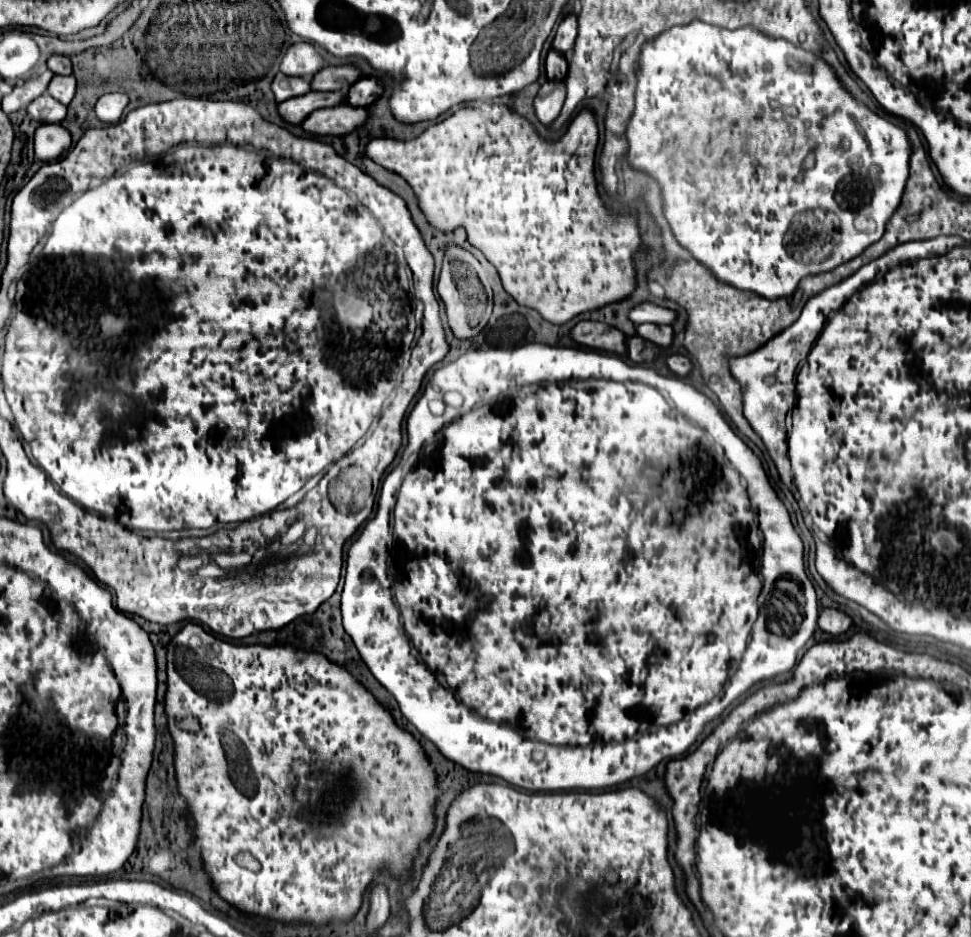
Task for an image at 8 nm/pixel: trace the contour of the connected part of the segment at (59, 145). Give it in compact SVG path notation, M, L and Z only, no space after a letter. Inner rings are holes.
M41 125L35 131L35 157L39 161L55 161L71 147L71 135L61 125Z

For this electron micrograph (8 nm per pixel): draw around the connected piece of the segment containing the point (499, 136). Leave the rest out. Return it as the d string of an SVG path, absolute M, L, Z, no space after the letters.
M487 103L487 105L479 105L479 107L465 107L459 109L455 113L451 113L447 119L443 119L441 123L431 125L427 131L423 131L417 139L413 141L397 141L397 139L371 139L365 145L365 153L371 161L375 161L377 165L391 169L395 173L399 173L403 179L407 179L407 183L413 187L415 195L419 197L419 207L425 211L429 223L437 229L443 231L453 231L457 225L463 225L467 229L469 241L471 245L475 245L485 257L487 261L499 271L503 289L519 303L519 305L527 305L531 309L537 309L541 313L543 319L551 321L551 323L565 323L569 319L573 319L579 313L603 307L607 303L615 303L621 301L625 297L629 297L635 289L635 267L633 267L633 253L639 249L641 239L639 239L639 229L635 219L625 219L625 217L611 217L607 213L607 209L603 207L603 201L597 193L597 179L595 179L595 169L593 169L593 161L595 161L595 149L597 149L597 141L599 141L599 133L597 133L597 123L593 119L591 111L581 111L571 125L567 127L567 133L557 141L545 141L541 139L533 125L523 119L521 115L509 111L503 105L495 105L495 103Z

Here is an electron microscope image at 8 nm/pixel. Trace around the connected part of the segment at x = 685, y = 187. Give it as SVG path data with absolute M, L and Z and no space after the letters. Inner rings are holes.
M693 19L687 25L671 27L669 31L661 33L655 41L647 41L641 47L639 59L635 63L635 75L637 75L635 109L633 109L633 113L631 113L629 121L627 121L627 131L625 131L625 135L627 135L627 153L625 153L625 159L627 159L631 169L645 173L645 175L653 177L659 183L661 201L663 201L661 211L663 211L663 217L667 219L667 223L669 223L669 227L673 231L673 237L677 239L677 243L685 251L691 253L691 257L695 261L705 265L713 273L713 277L719 279L721 283L731 285L731 287L741 289L741 291L757 293L757 295L767 297L767 299L789 297L797 289L797 285L799 285L799 281L803 277L833 271L837 265L847 263L853 257L861 255L861 251L865 251L869 245L873 245L875 241L879 241L883 237L887 221L893 217L893 213L901 205L901 195L903 195L905 183L909 179L909 159L911 159L913 147L911 147L911 143L907 139L907 133L901 127L897 127L891 121L875 115L865 103L855 99L843 87L843 83L837 77L835 69L827 61L823 61L819 55L815 55L811 51L805 51L801 47L795 47L793 43L789 43L785 39L771 39L767 33L757 31L755 27L741 27L741 29L731 31L731 29L723 29L723 27ZM783 109L795 109L797 111L795 117L801 119L801 121L809 121L809 125L811 125L811 131L805 131L803 139L805 139L805 143L809 143L809 141L815 143L815 167L803 173L803 181L797 181L797 175L773 175L773 169L769 169L767 165L757 163L757 157L749 147L751 145L751 131L753 131L755 123L759 123L759 115L785 113ZM843 139L849 141L847 149L841 143Z

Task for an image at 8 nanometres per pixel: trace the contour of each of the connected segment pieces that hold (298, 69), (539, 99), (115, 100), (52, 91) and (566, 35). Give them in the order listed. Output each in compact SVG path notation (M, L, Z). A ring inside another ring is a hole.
M295 43L281 61L281 73L289 77L311 79L323 67L323 59L311 43Z
M547 81L545 85L541 85L537 97L535 97L535 115L537 119L543 123L543 125L551 125L561 107L563 107L563 101L565 101L565 83L553 83L553 81Z
M109 93L99 97L97 105L95 105L95 115L103 125L111 125L117 123L121 119L123 109L127 107L127 95L123 93Z
M69 75L69 77L53 77L51 83L49 83L49 95L57 101L61 101L63 105L69 105L73 95L75 95L75 77Z
M569 15L557 27L557 35L553 39L553 49L561 55L569 55L569 51L575 45L575 39L577 39L577 17Z

